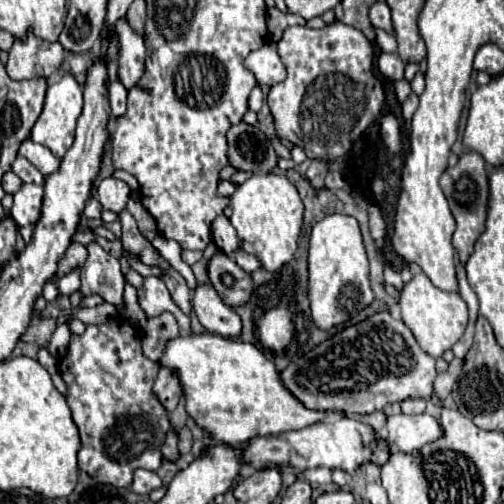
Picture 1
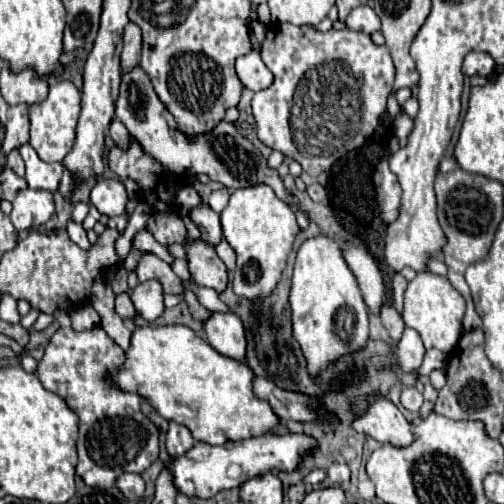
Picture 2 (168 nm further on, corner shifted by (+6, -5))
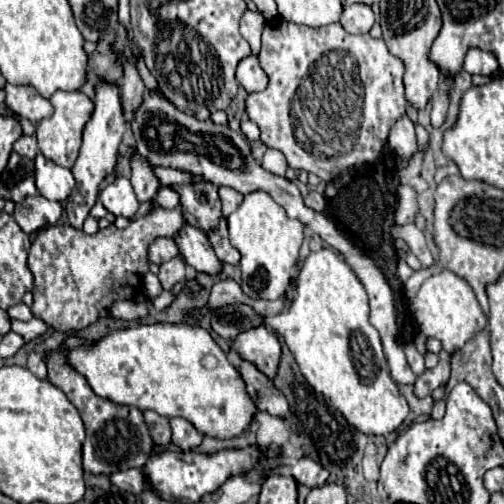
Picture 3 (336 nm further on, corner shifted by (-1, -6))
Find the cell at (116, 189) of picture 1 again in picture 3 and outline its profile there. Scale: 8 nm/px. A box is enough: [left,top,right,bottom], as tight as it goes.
[101,178,139,218]

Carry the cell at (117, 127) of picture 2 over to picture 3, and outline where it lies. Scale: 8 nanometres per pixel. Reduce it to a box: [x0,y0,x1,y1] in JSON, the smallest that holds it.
[131,154,159,202]

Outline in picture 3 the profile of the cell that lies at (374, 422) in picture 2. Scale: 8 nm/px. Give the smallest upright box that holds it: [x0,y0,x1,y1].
[265,248,409,436]

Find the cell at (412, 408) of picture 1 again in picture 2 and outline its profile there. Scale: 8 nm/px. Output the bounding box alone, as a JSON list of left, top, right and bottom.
[400,387,422,411]

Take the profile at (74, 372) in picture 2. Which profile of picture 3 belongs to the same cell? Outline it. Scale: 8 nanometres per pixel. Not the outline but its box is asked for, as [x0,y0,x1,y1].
[47,338,153,474]

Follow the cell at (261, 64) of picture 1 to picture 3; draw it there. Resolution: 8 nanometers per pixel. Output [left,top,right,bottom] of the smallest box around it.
[237,56,269,92]

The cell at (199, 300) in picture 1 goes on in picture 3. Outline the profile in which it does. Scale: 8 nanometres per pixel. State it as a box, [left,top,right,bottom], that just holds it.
[231,326,281,380]

